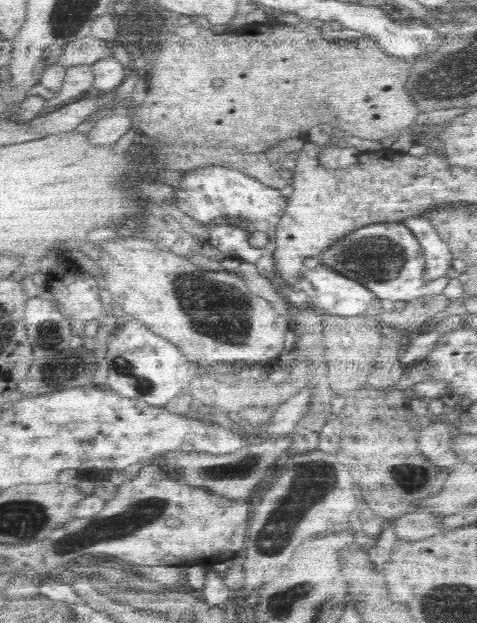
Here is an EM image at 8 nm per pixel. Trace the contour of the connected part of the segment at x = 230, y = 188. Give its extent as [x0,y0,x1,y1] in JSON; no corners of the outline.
[172,165,288,292]

